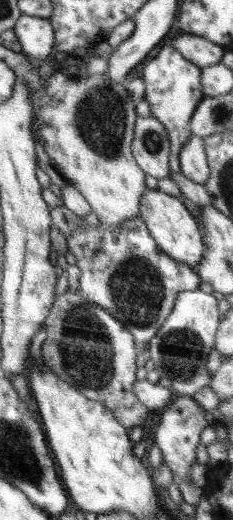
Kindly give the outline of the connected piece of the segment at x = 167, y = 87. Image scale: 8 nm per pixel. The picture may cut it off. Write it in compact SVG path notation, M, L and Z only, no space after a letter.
M172 45L163 46L158 54L146 62L146 66L142 68L141 79L146 86L143 99L150 105L151 115L155 116L168 130L168 139L170 139L169 170L171 172L180 171L180 151L192 136L189 128L190 120L203 98L200 88L201 72L200 67L193 64L192 61L186 60L180 51L172 48Z

